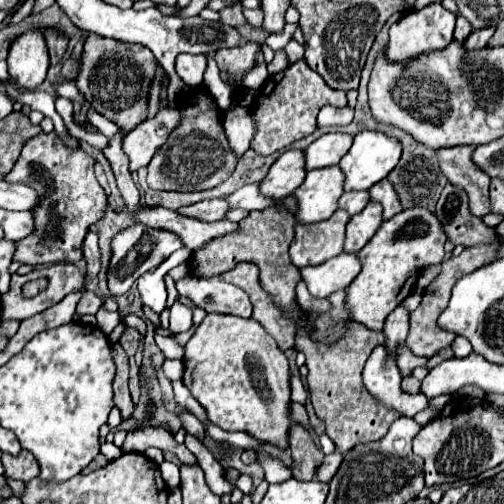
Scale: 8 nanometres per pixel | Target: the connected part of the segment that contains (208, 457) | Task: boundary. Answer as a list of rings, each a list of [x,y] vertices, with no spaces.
[[[185,433],[185,445],[191,453],[195,453],[199,467],[205,471],[205,481],[209,485],[211,491],[215,491],[217,495],[223,493],[231,493],[231,485],[227,483],[225,475],[223,475],[223,467],[219,465],[219,461],[213,457],[213,453],[191,433]]]

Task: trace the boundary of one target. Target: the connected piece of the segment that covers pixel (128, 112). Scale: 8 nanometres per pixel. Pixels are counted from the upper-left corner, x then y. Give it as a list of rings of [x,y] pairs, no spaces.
[[[89,35],[83,49],[83,67],[75,79],[75,85],[97,113],[105,115],[129,133],[147,115],[147,91],[155,65],[153,53],[149,53],[143,45]]]

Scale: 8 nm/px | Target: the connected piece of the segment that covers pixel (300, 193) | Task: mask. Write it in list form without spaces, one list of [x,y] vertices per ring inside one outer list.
[[[337,165],[307,171],[305,181],[295,191],[297,223],[309,225],[329,219],[337,211],[337,199],[341,195],[343,195],[343,173]]]

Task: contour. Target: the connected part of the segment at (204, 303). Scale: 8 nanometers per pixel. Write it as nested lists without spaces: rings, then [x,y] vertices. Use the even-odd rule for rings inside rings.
[[[183,277],[175,283],[179,295],[189,297],[197,307],[203,307],[207,313],[227,313],[227,315],[237,315],[237,317],[251,317],[253,307],[237,285],[225,283],[219,277],[211,279],[197,279],[197,277]]]

